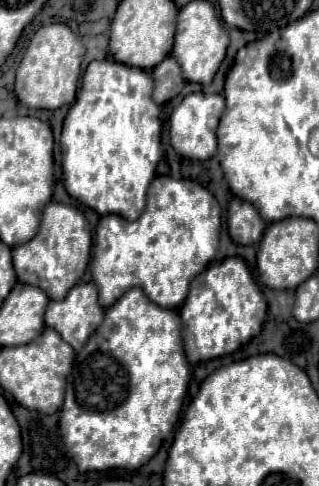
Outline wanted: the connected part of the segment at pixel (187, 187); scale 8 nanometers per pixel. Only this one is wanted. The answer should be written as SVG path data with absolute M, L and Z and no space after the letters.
M156 177L148 187L148 199L144 213L128 223L118 215L104 215L96 227L96 245L92 253L92 279L100 293L100 305L110 307L128 289L140 287L154 303L166 309L178 309L190 289L190 281L206 269L212 261L220 239L220 205L214 195L200 183L190 179Z

